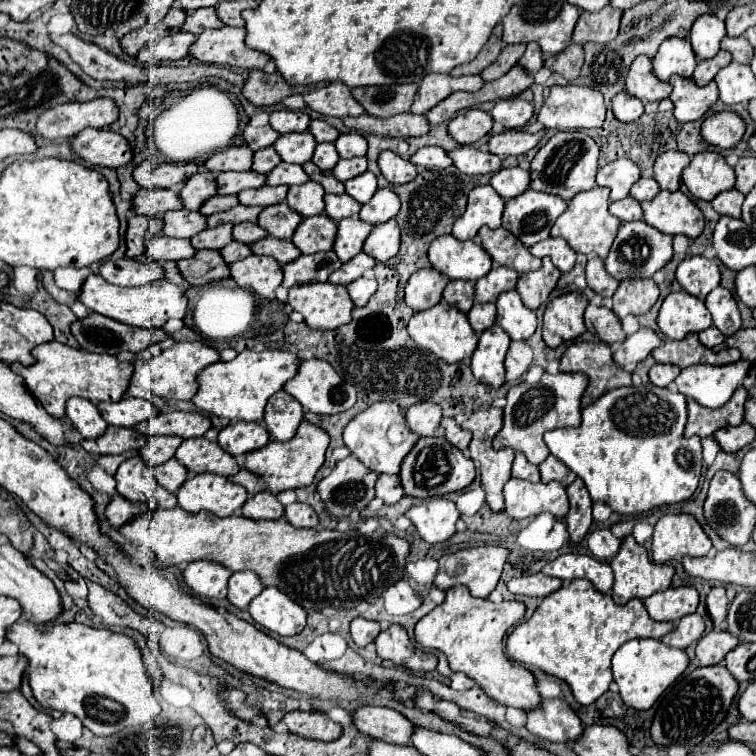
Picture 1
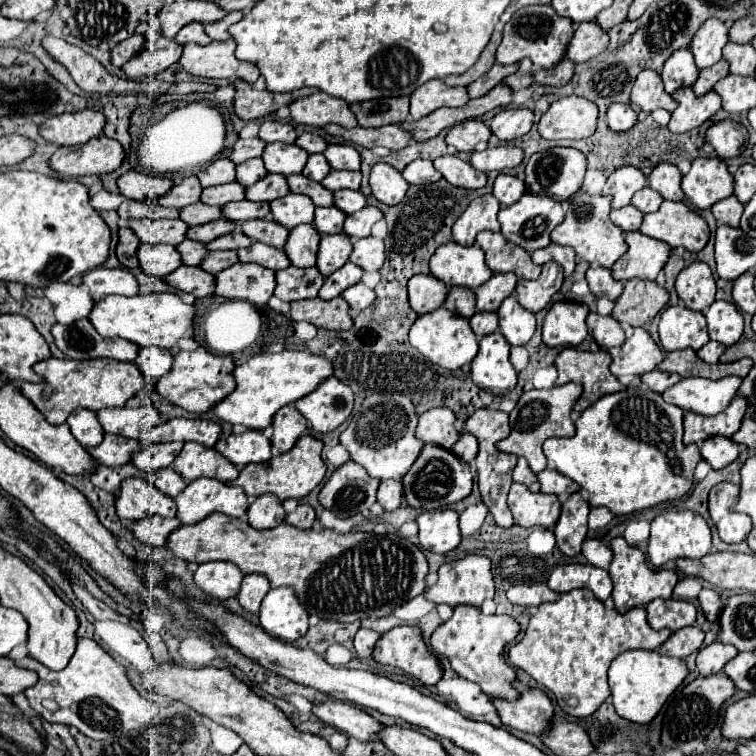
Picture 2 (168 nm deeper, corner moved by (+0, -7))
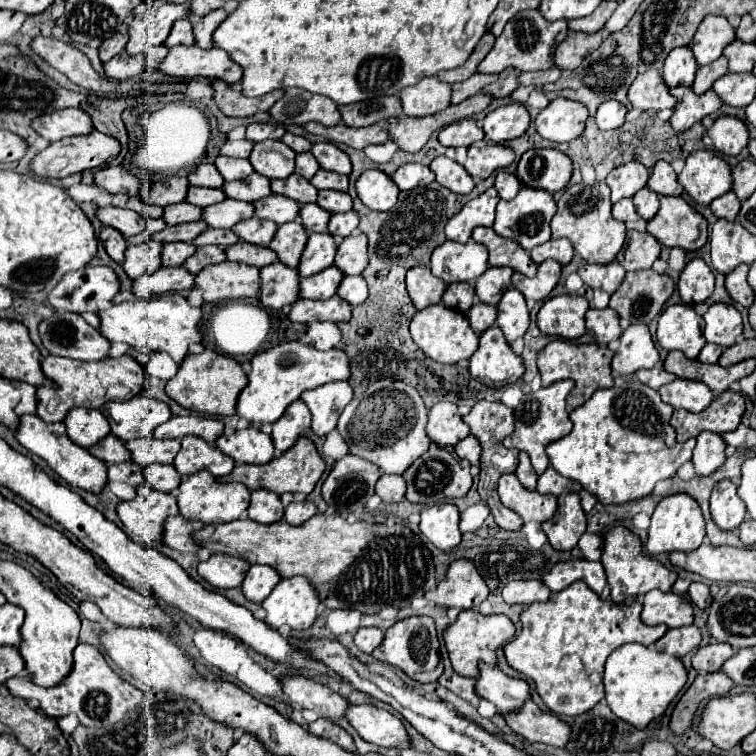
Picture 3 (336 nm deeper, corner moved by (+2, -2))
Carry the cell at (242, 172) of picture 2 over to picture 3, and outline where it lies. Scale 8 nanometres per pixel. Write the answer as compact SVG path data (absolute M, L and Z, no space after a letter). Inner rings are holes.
M218 156L214 160L214 166L216 166L216 170L222 174L222 178L226 182L242 180L242 178L246 178L246 176L250 176L254 172L252 164L248 160L238 160L238 158L228 158L228 156Z

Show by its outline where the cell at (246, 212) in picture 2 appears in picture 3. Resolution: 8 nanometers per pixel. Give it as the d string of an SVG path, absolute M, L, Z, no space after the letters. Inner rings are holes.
M226 198L220 204L206 206L202 210L202 220L208 224L208 228L232 228L236 222L252 216L254 216L254 206L250 202L240 202L230 198Z

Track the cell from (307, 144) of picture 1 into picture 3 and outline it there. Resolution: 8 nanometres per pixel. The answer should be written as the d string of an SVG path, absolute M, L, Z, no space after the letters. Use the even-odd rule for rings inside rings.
M264 140L254 144L250 164L254 166L254 172L270 180L276 180L286 178L294 172L294 158L296 152L286 148L280 140Z

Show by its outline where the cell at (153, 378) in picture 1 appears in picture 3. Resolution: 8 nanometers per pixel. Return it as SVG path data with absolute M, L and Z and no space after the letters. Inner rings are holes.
M204 350L202 354L186 356L186 360L180 364L178 374L172 380L168 380L166 394L192 412L210 416L232 416L236 414L236 400L246 382L246 372L234 358L218 354L214 350Z

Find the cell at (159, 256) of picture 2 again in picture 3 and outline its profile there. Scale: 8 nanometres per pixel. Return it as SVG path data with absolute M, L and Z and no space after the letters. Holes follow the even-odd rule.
M146 242L146 244L138 244L138 246L128 246L126 254L124 254L124 262L122 268L124 272L134 280L142 274L150 274L154 270L160 268L160 252L162 252L162 242Z

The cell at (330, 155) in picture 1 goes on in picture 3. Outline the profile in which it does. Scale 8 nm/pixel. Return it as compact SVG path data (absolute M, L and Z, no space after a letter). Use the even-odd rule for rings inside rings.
M302 152L302 154L296 154L296 174L300 174L302 178L310 180L316 172L320 170L318 162L314 160L314 156L310 152Z

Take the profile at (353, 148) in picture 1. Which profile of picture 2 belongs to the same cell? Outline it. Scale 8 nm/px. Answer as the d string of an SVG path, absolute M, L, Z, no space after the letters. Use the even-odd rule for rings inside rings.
M328 145L324 155L332 169L360 169L360 153L352 145Z

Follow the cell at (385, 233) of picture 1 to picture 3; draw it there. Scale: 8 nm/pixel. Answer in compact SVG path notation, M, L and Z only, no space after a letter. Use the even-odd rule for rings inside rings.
M352 234L350 238L340 240L334 264L346 276L362 274L368 264L368 238L364 234Z

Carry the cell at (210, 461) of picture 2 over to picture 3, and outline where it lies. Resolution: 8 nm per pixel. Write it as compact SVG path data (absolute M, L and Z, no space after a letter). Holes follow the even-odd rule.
M184 436L182 448L174 458L174 468L182 476L190 476L198 470L208 470L214 476L226 476L232 472L234 460L198 436Z

